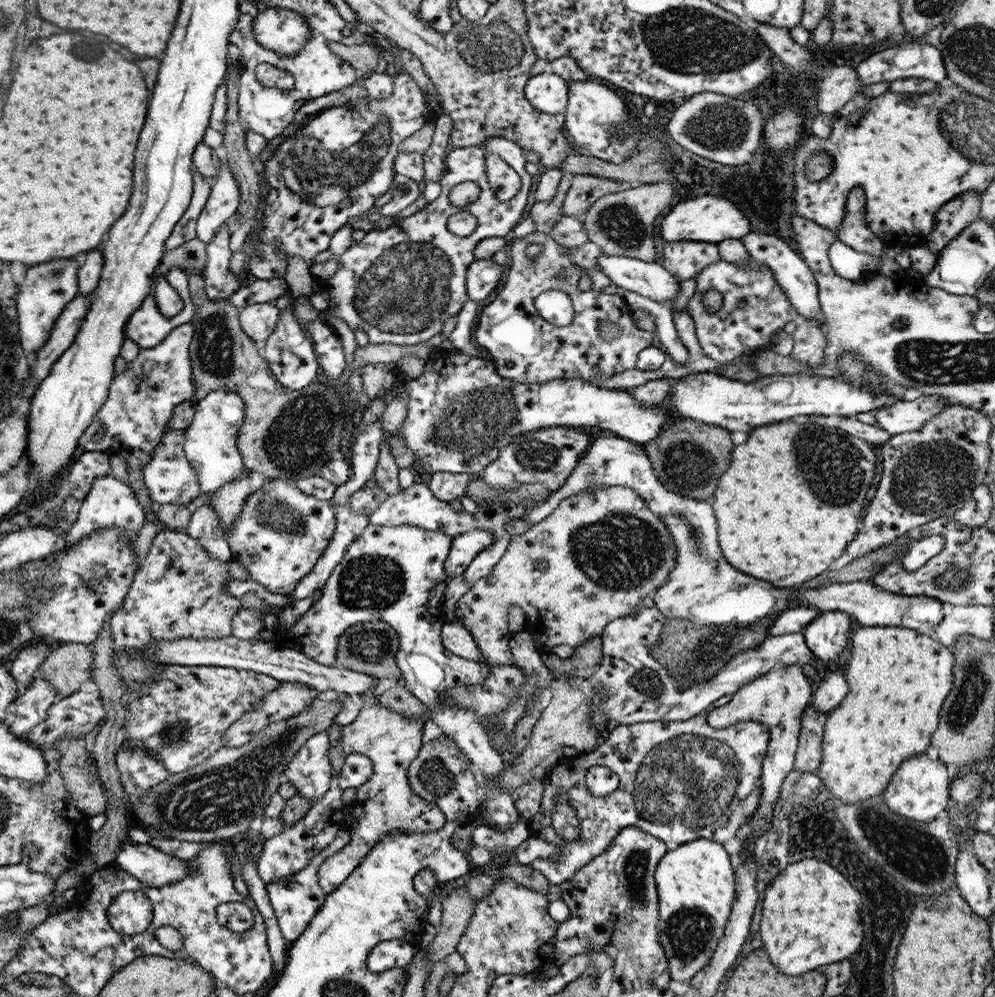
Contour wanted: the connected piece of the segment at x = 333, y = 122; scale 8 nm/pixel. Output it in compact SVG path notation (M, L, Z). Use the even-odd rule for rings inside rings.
M393 65L388 67L389 75L392 74L393 78L390 97L378 101L368 96L356 99L356 105L348 103L346 106L334 106L320 111L294 135L285 138L272 157L264 162L262 176L268 192L261 218L263 229L257 249L247 258L247 269L257 279L284 278L287 258L299 256L305 260L311 272L311 267L315 264L314 257L329 250L333 234L345 223L353 222L373 211L376 198L389 191L396 174L394 161L401 142L425 124L437 121L438 113L426 105L423 91L408 73L401 73L398 68L393 68Z

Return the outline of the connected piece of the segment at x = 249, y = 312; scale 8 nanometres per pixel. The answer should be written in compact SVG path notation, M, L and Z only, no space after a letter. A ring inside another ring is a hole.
M259 303L240 310L242 331L254 342L266 341L276 329L281 314L280 303Z

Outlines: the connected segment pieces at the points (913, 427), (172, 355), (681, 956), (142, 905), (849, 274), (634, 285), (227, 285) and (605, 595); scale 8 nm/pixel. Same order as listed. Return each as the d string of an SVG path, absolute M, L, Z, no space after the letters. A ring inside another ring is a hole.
M920 395L912 400L898 400L876 411L878 426L891 435L914 432L922 428L933 416L940 414L949 402L940 395Z
M190 323L176 328L158 347L140 349L137 358L126 364L124 373L115 376L107 402L100 407L95 422L80 440L80 446L85 451L100 451L110 455L139 448L152 454L162 443L175 407L194 398L195 376L190 356L192 332ZM100 428L104 430L104 436L94 440Z
M692 840L668 851L656 867L659 900L657 928L672 980L690 981L708 965L718 940L724 936L731 906L738 894L735 871L722 843Z
M129 894L114 899L106 909L110 927L120 934L140 934L152 923L151 902L142 894Z
M839 239L835 240L828 249L828 256L836 274L854 280L881 268L882 256L875 257L872 253L863 253L846 246Z
M601 254L598 262L602 272L614 284L656 303L664 305L680 290L681 281L657 262L607 254Z
M224 221L206 245L207 263L201 271L204 276L204 290L210 306L222 300L231 300L238 290L238 277L230 273L229 262L232 252L228 246L233 230L229 229Z
M616 485L600 487L595 491L580 491L568 496L559 502L559 505L544 520L529 528L520 536L511 537L510 544L498 564L492 569L492 572L486 578L480 580L474 587L468 589L468 592L456 603L454 618L459 620L472 633L481 654L492 664L502 666L512 666L513 654L509 650L509 640L515 636L508 628L508 609L512 605L518 605L523 608L526 614L526 626L524 630L534 637L538 651L549 653L555 646L566 645L573 649L585 643L592 637L601 635L606 625L612 622L616 617L621 617L633 613L638 607L642 607L642 596L653 594L656 588L668 582L669 572L675 567L676 549L671 532L667 526L660 520L660 517L648 508L647 502L633 488Z

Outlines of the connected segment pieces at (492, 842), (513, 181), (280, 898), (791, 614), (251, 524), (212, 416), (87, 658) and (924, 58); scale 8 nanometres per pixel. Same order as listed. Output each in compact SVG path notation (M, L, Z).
M520 820L508 829L477 826L472 832L472 845L482 846L488 850L513 848L514 850L531 836L528 822Z
M494 153L486 155L485 165L490 186L497 199L502 202L516 196L521 187L521 176Z
M345 829L340 830L334 841L332 841L328 847L324 848L324 851L314 857L308 866L305 866L302 870L299 870L290 876L273 880L266 885L277 924L282 936L287 941L292 942L293 940L298 939L299 936L307 930L311 925L311 921L315 919L316 914L318 914L319 908L323 906L324 901L327 898L327 893L324 892L324 889L319 883L319 868L324 862L331 859L333 855L336 855L339 851L343 851L349 843L350 832L347 832Z
M798 606L782 611L777 619L769 628L768 638L771 636L780 636L784 634L792 634L793 632L803 632L821 611L818 607Z
M267 478L265 489L248 495L238 518L225 534L234 560L244 564L250 579L261 584L272 594L290 595L298 583L304 580L324 556L334 540L338 520L331 502L320 500L302 492L296 485L282 479Z
M223 389L209 392L201 400L194 402L194 405L195 415L184 432L186 440L183 449L195 468L201 494L208 494L232 479L239 479L245 468L238 439L246 420L247 405L239 393Z
M63 643L47 655L38 675L55 688L59 698L64 698L89 684L96 656L92 646Z
M918 39L908 41L870 55L855 68L862 86L879 82L892 82L902 78L922 78L939 83L947 77L941 49L934 44L922 44Z

